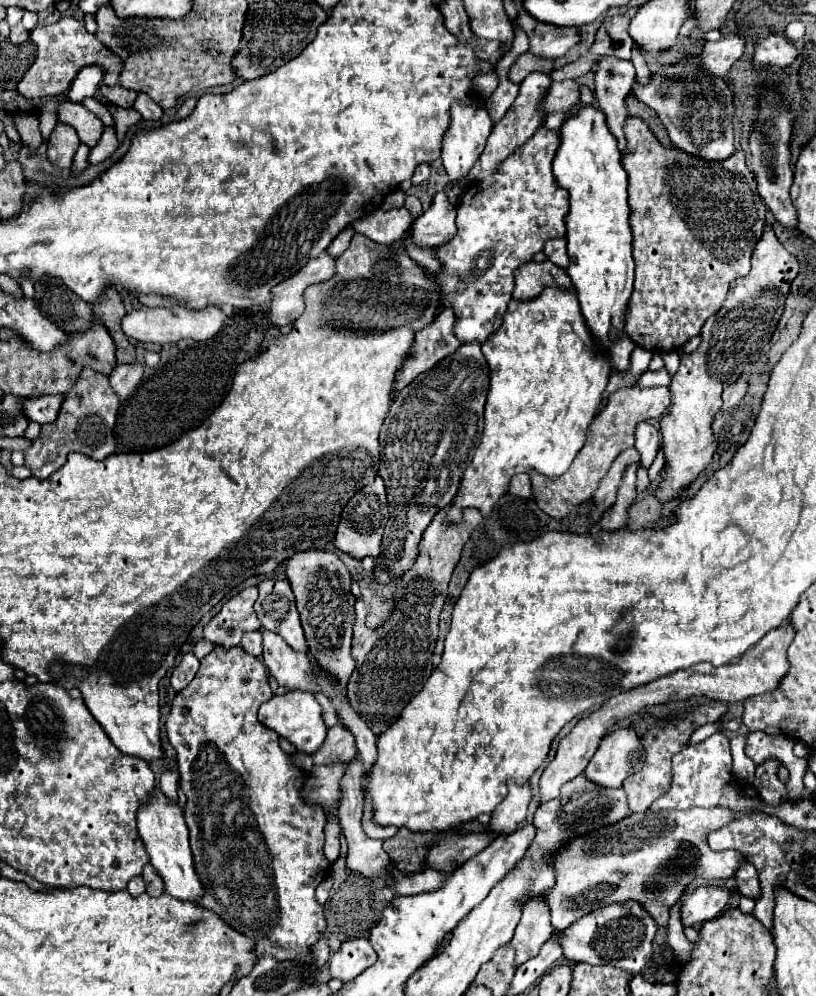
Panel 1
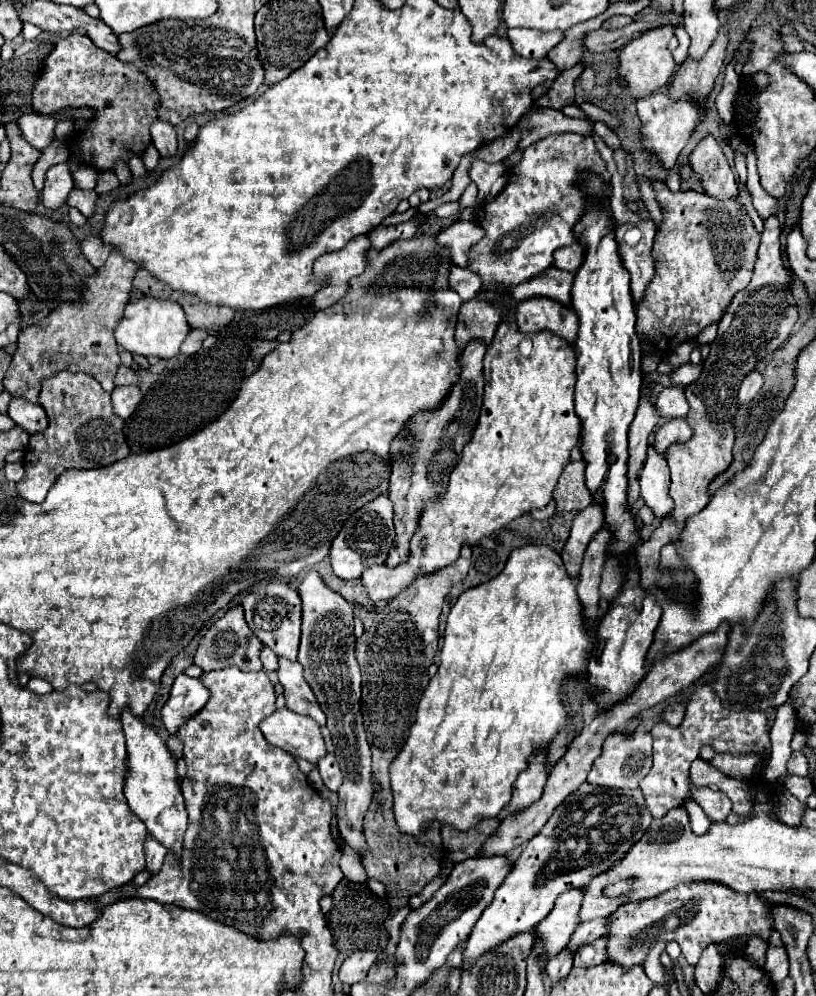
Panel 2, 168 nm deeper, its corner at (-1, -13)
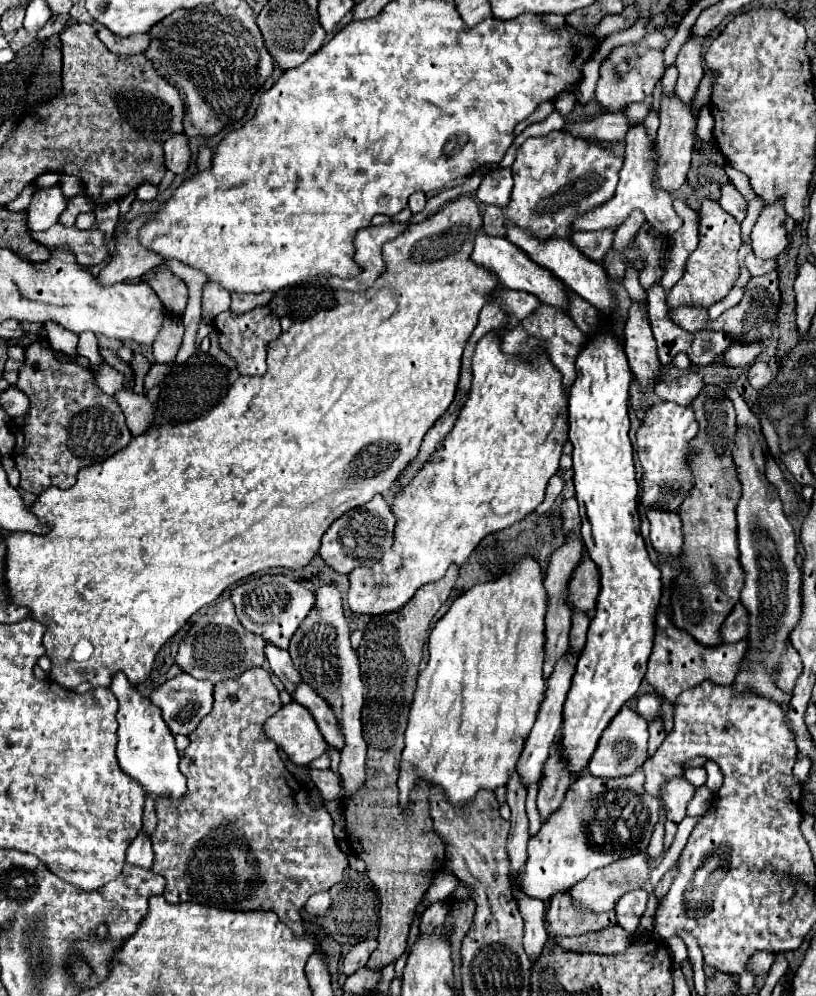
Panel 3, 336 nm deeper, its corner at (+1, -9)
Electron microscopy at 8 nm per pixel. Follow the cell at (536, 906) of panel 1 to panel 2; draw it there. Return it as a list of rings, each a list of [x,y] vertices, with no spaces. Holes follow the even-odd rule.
[[[569,890],[561,894],[547,918],[539,922],[539,926],[533,928],[535,940],[541,942],[543,952],[537,956],[537,962],[541,968],[547,966],[551,954],[559,954],[559,950],[565,948],[569,942],[571,934],[575,932],[579,918],[577,912],[581,908],[581,892],[579,890]]]

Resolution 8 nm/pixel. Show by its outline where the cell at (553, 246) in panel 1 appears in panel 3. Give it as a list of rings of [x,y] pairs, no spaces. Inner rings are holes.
[[[595,230],[595,232],[575,232],[571,236],[573,244],[591,260],[601,262],[605,252],[613,244],[613,234],[615,230]]]

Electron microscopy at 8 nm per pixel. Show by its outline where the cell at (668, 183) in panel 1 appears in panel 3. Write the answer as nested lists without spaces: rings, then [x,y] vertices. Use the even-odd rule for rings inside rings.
[[[703,200],[703,210],[699,212],[699,216],[701,216],[699,246],[689,256],[683,278],[673,286],[673,290],[667,296],[669,308],[679,308],[679,306],[709,308],[715,302],[723,300],[733,288],[735,280],[739,278],[737,252],[741,248],[741,226],[731,214],[721,210],[719,202],[713,200]]]

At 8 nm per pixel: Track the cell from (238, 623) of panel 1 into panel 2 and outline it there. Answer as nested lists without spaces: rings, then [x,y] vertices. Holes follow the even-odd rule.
[[[235,606],[231,610],[227,610],[227,614],[223,618],[219,618],[209,630],[207,634],[201,638],[199,648],[195,652],[193,662],[203,670],[203,672],[211,672],[211,670],[223,670],[229,666],[237,666],[241,670],[261,670],[261,660],[259,660],[259,652],[261,652],[263,644],[259,642],[259,638],[255,638],[255,634],[251,634],[245,618],[243,618],[243,606]]]

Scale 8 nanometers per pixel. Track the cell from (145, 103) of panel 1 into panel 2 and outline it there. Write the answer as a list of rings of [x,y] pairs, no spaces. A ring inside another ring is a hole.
[[[163,120],[153,122],[151,124],[151,140],[153,140],[153,144],[161,156],[171,156],[177,150],[175,130],[169,122],[163,122]]]

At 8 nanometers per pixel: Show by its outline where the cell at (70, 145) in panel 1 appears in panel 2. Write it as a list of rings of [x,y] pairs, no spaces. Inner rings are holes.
[[[55,164],[47,170],[47,178],[45,178],[45,188],[41,192],[43,196],[43,204],[47,208],[61,208],[67,200],[67,194],[73,188],[73,176],[67,164]]]

